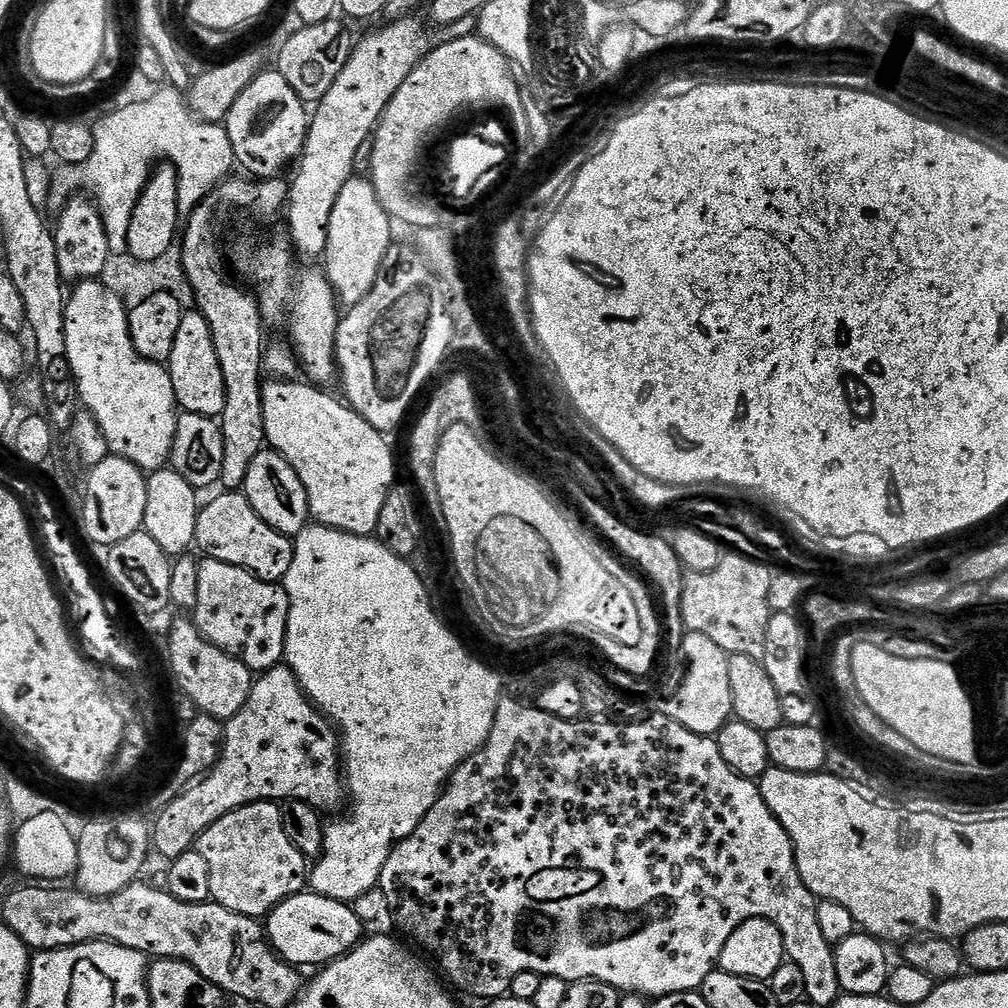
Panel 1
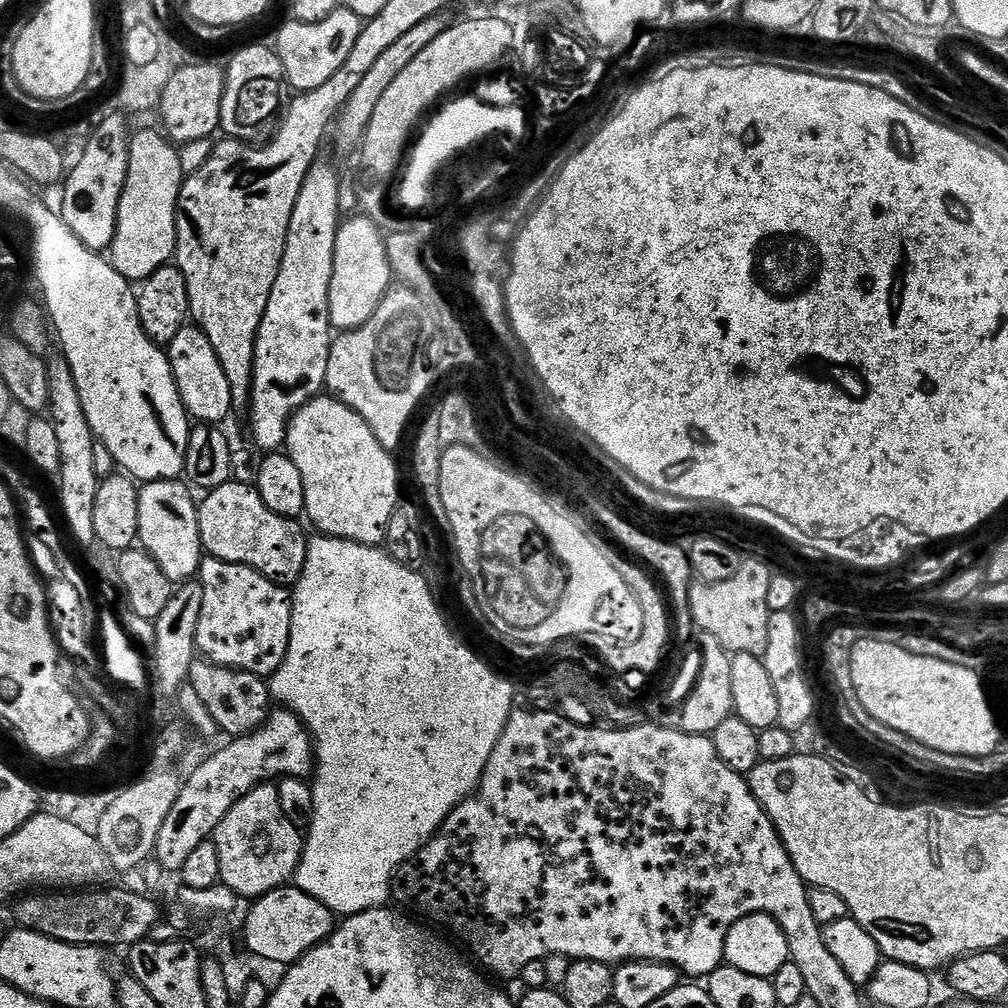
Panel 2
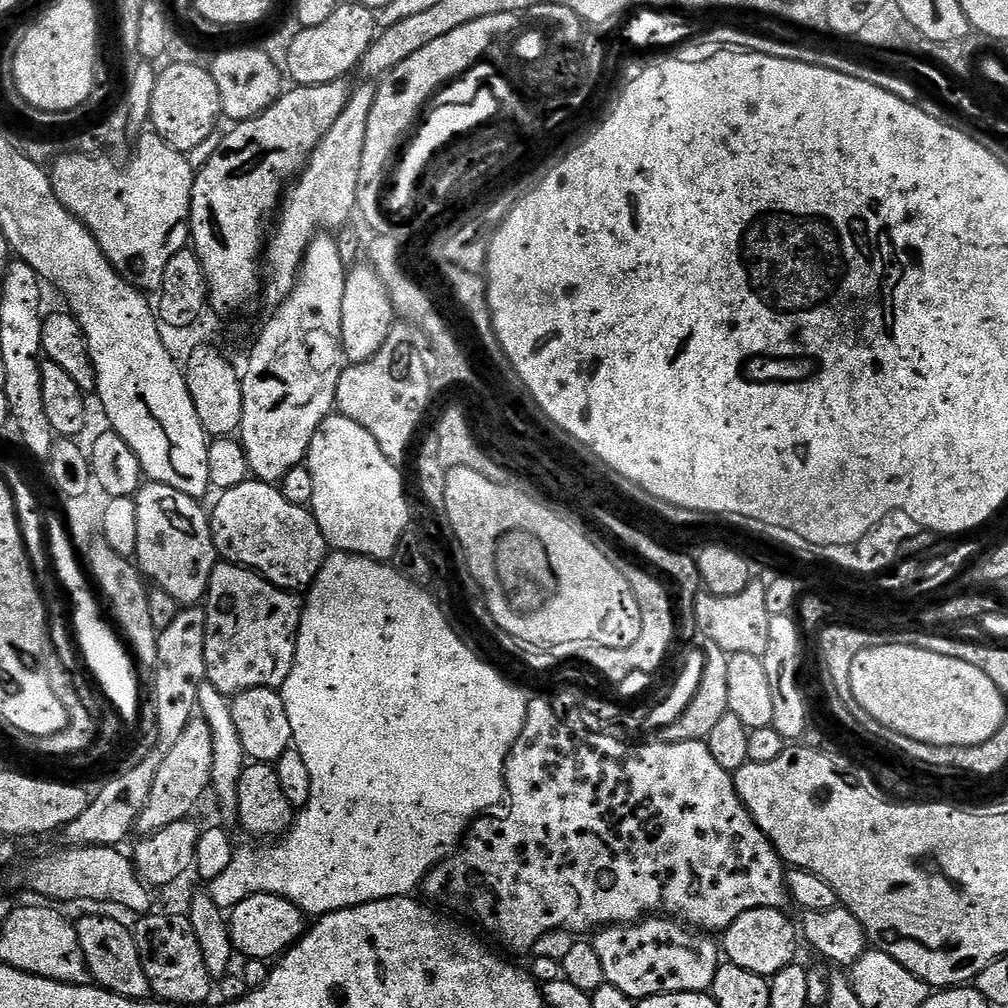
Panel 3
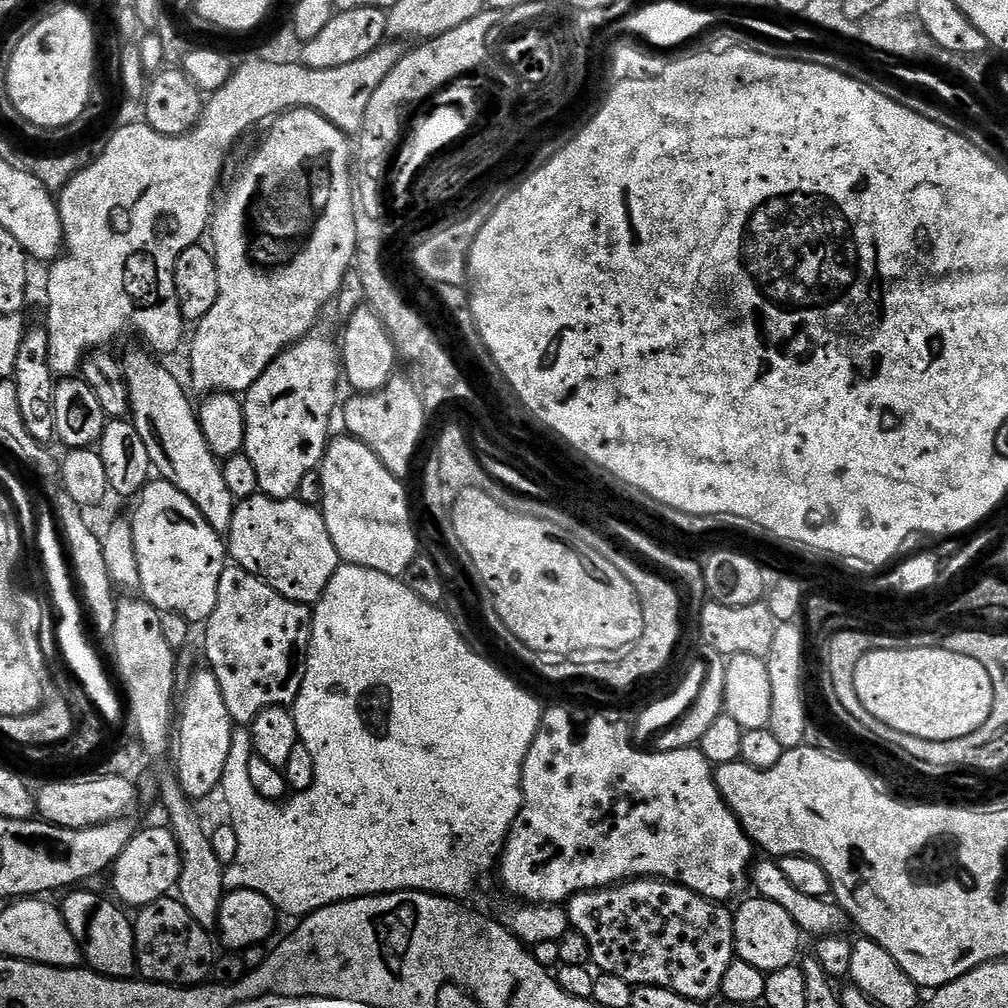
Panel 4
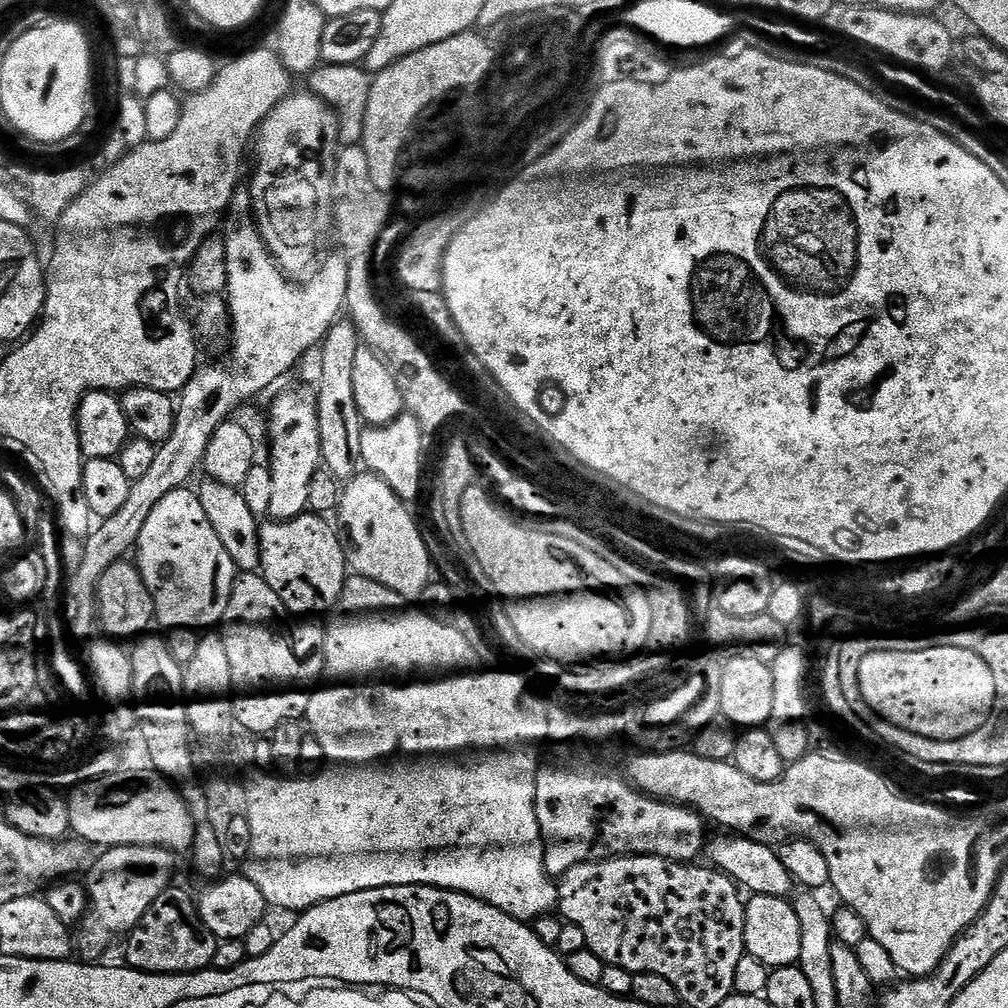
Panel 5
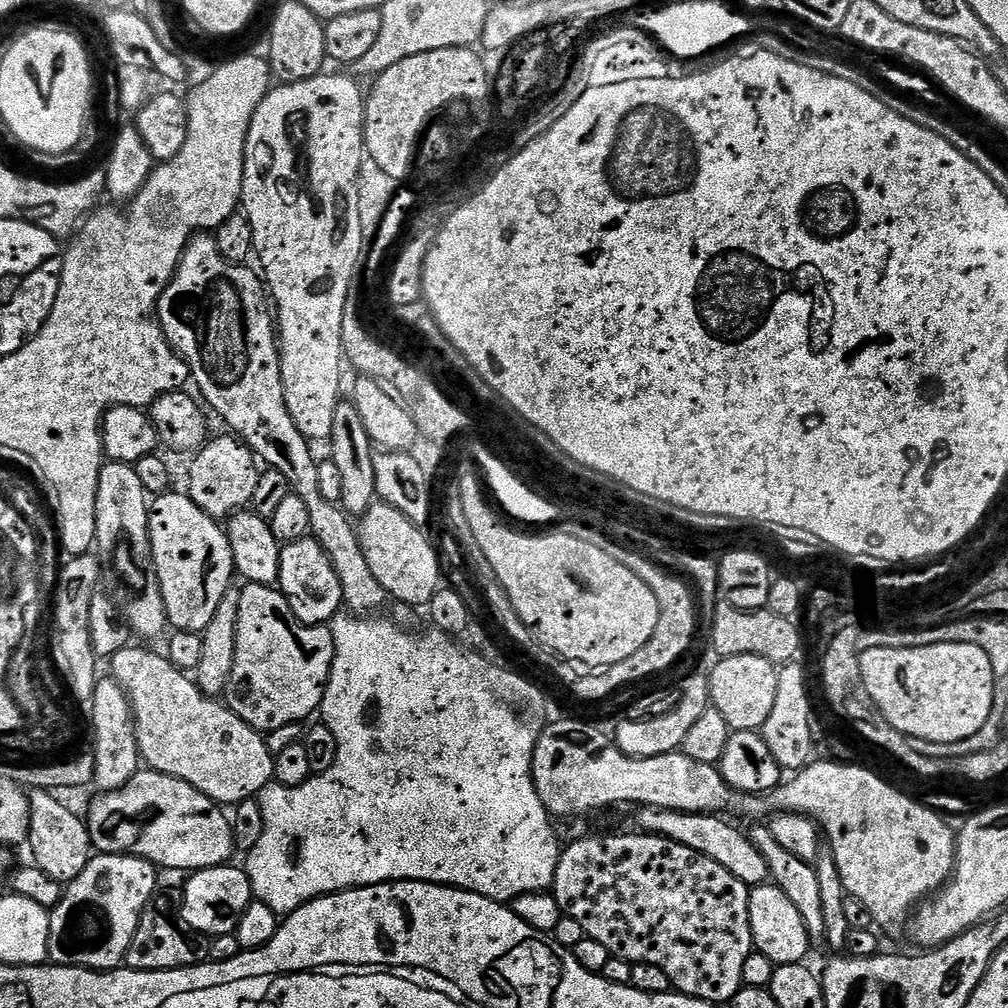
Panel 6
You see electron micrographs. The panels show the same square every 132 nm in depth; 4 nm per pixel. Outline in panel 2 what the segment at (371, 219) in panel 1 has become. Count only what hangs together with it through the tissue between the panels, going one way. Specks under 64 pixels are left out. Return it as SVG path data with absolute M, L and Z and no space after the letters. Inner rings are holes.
M356 214L353 220L345 219L338 230L334 250L334 274L330 278L330 322L333 329L341 333L353 332L355 328L361 328L363 324L370 322L374 310L378 310L378 306L388 295L393 284L394 277L388 261L385 233L381 232L380 227L363 214Z

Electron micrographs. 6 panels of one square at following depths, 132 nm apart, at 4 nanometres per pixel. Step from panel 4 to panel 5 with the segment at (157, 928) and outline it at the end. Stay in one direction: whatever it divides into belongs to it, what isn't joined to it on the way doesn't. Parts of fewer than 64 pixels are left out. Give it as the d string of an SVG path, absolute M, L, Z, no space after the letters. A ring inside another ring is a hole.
M169 886L162 894L158 894L150 910L146 910L146 914L142 914L140 921L129 931L126 937L128 949L124 952L128 959L125 960L127 967L146 972L150 976L186 976L189 972L203 972L212 968L214 950L218 943L216 935L202 922L193 897L191 900L182 889L176 887Z

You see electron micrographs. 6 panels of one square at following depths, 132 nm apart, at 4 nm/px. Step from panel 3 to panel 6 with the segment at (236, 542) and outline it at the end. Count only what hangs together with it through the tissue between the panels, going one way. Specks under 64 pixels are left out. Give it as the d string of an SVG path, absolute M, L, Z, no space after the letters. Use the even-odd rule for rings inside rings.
M311 538L295 540L283 545L280 550L279 591L284 593L290 610L304 624L327 625L341 611L344 603L338 574L322 546Z

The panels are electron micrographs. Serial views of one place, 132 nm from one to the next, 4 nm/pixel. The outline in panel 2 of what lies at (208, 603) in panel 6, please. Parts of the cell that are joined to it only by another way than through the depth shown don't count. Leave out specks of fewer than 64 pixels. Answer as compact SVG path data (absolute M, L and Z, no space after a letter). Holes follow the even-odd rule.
M150 480L140 488L140 514L138 524L140 526L139 543L145 552L148 552L162 566L166 578L173 582L188 582L199 573L200 561L202 559L200 543L200 531L198 530L198 518L196 512L179 512L172 508L172 500L180 496L177 481L175 480Z

